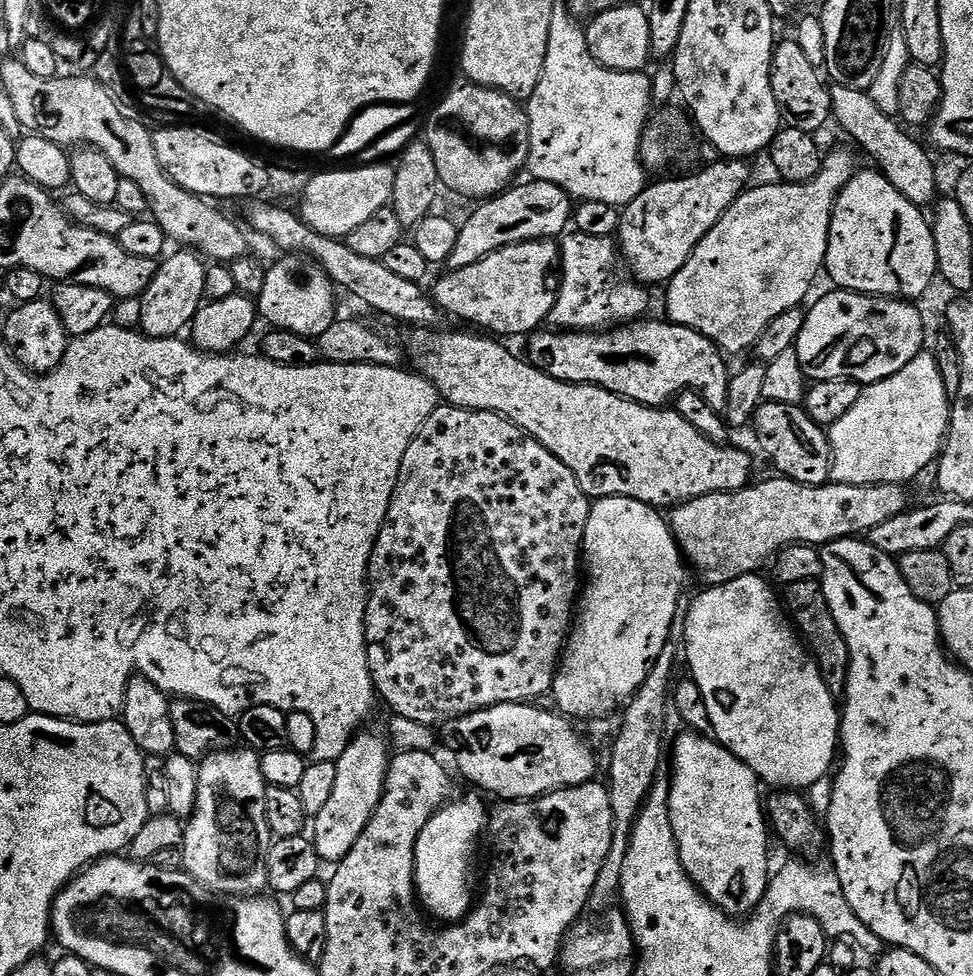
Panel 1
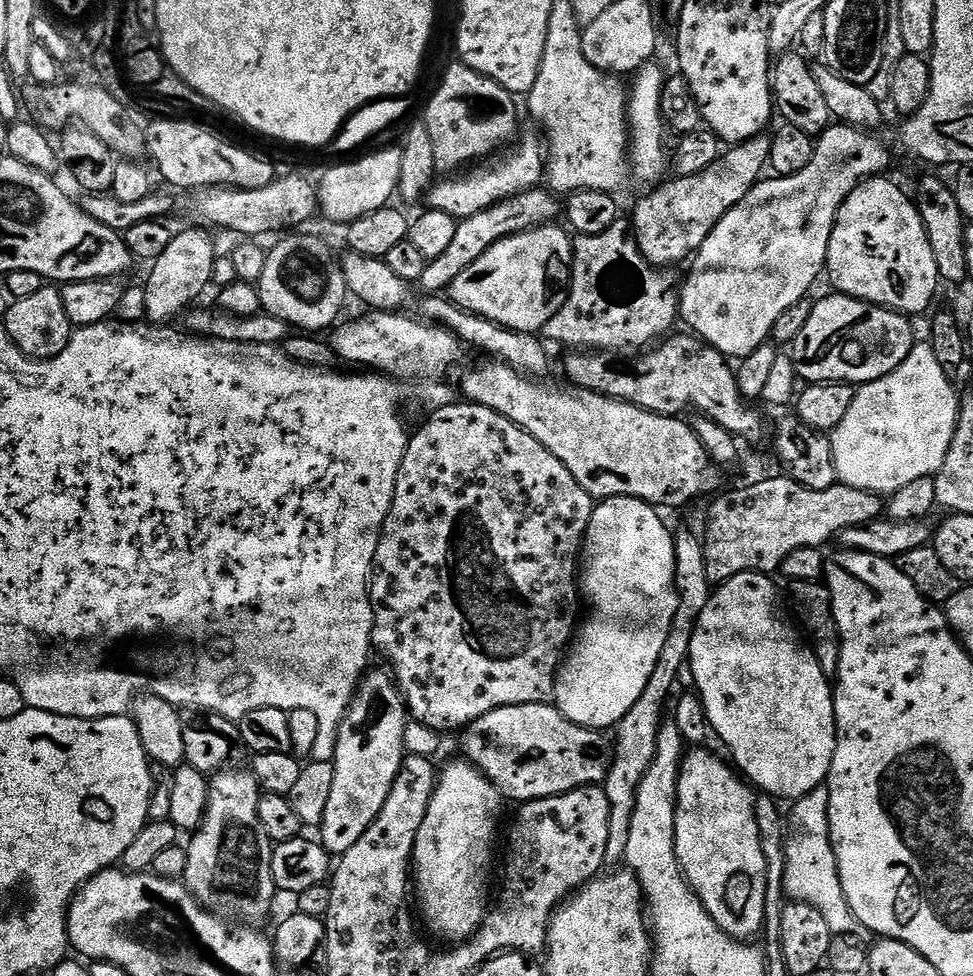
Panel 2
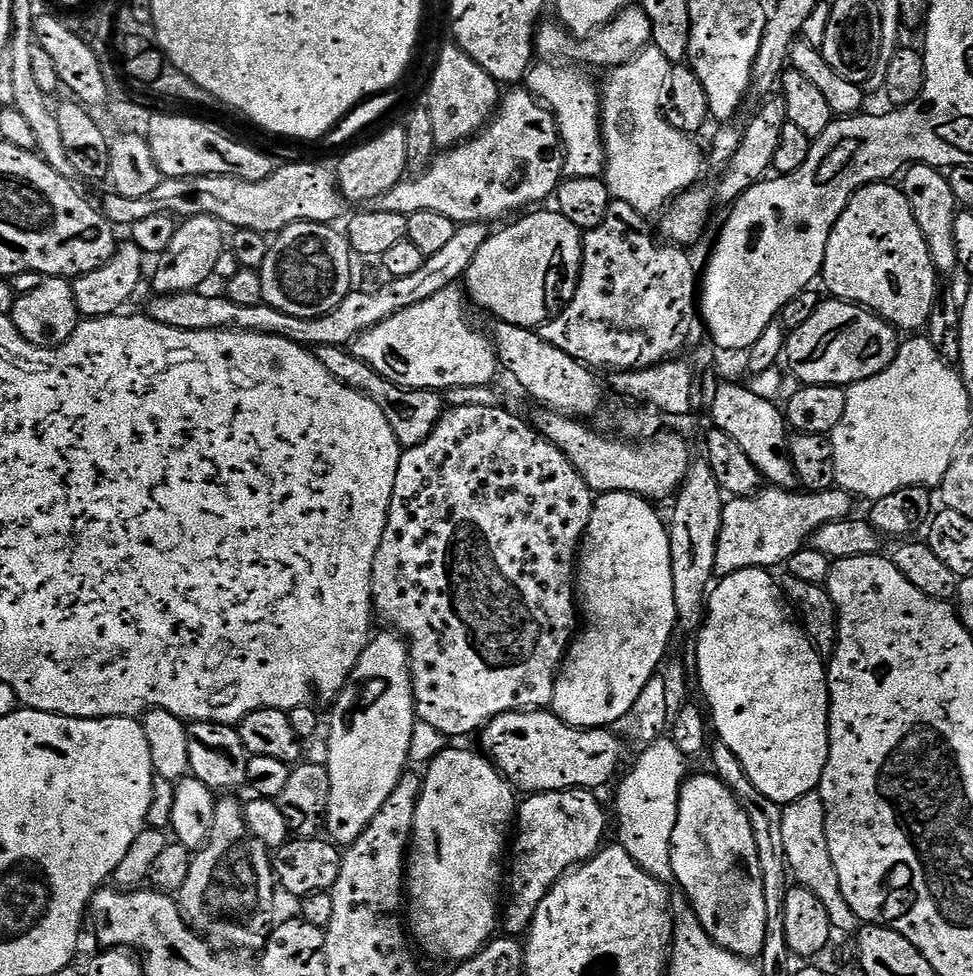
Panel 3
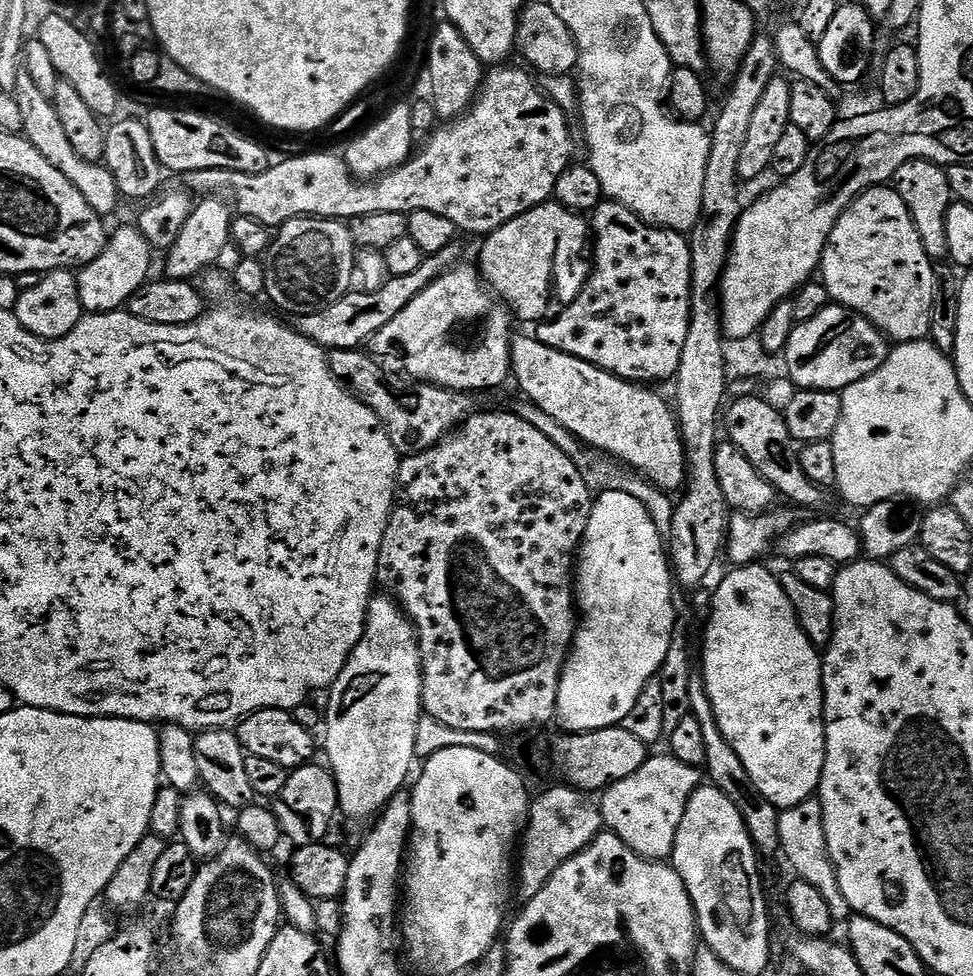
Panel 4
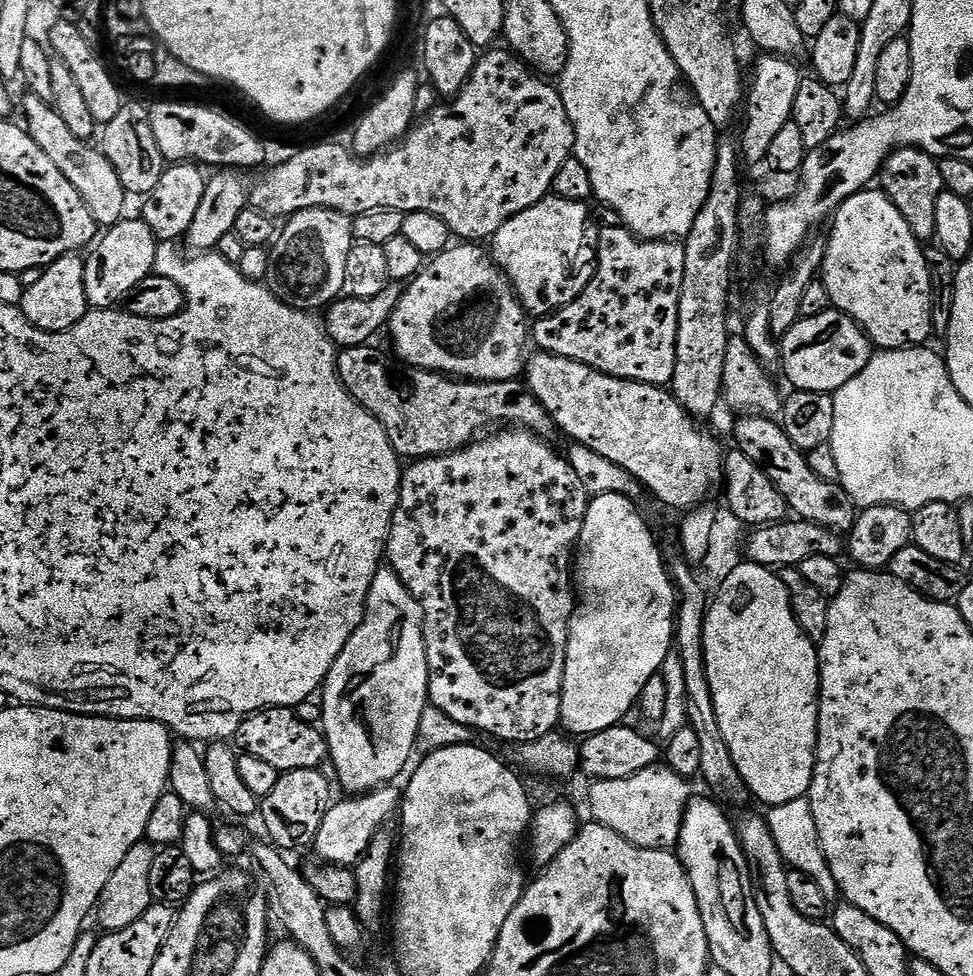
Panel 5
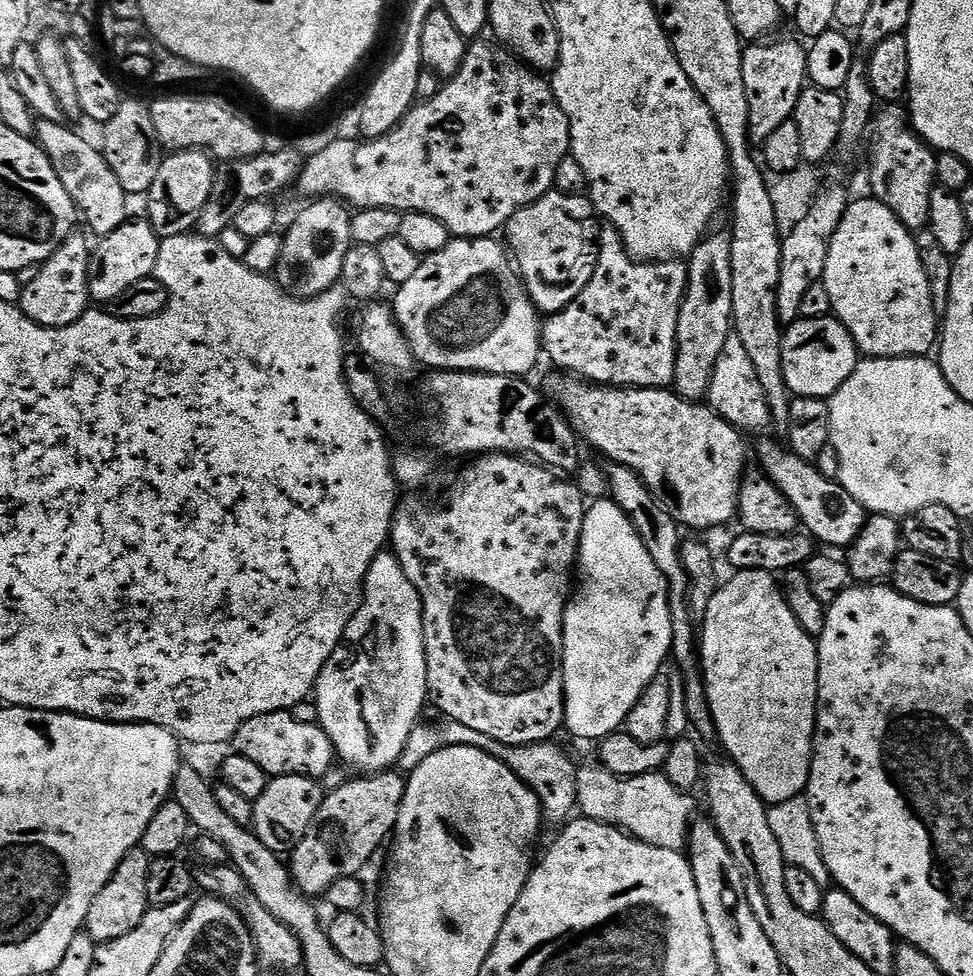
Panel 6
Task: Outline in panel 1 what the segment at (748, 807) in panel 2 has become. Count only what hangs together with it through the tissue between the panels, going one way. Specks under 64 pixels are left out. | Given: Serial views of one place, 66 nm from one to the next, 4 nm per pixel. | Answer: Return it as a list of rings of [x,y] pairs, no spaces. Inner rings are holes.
[[[681,734],[674,741],[676,749],[672,752],[672,772],[670,771],[670,826],[674,826],[674,838],[680,851],[680,861],[686,870],[688,877],[695,882],[697,888],[707,896],[711,904],[717,904],[728,916],[737,918],[747,917],[760,905],[760,899],[766,894],[768,882],[770,879],[770,868],[768,872],[768,836],[770,840],[770,824],[766,819],[766,804],[760,800],[760,788],[762,781],[746,766],[735,754],[720,745],[720,741],[715,738],[709,738],[704,734]]]

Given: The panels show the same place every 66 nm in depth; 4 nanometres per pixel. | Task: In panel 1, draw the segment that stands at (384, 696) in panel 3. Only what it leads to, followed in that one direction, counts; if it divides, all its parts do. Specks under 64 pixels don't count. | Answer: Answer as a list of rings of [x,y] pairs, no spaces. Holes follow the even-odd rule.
[[[364,735],[353,736],[346,750],[336,761],[338,778],[334,781],[334,790],[326,802],[326,807],[314,817],[310,828],[310,839],[324,862],[339,862],[346,858],[346,854],[350,854],[350,850],[354,850],[354,842],[362,838],[362,830],[366,830],[384,793],[390,759],[389,745],[385,737],[383,740],[380,736]]]

